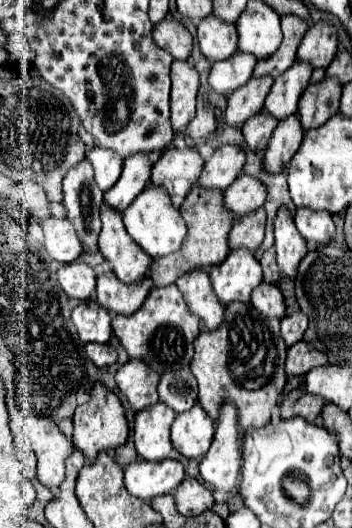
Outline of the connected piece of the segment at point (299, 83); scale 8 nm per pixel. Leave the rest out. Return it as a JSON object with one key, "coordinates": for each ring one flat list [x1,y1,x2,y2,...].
{"coordinates":[[293,63,293,67,289,67,289,71,285,71,285,75,281,75,281,79,273,83,265,99,263,111,275,117,277,121,283,121,289,115,295,115,297,103,309,85,311,71,313,69,305,67,305,63]]}

